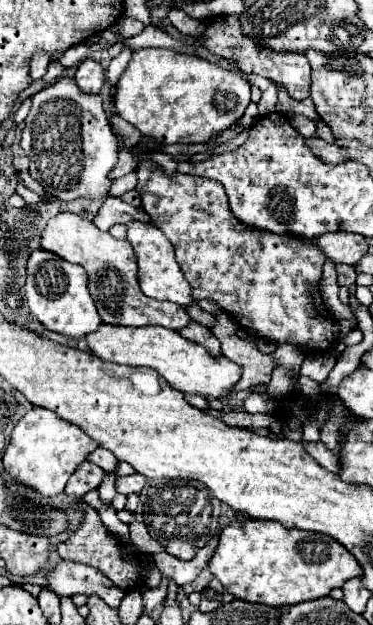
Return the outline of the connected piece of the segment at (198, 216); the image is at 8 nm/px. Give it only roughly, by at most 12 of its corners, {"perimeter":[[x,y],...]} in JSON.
{"perimeter":[[144,156],[142,208],[194,302],[312,350],[320,250],[242,226],[224,186]]}

